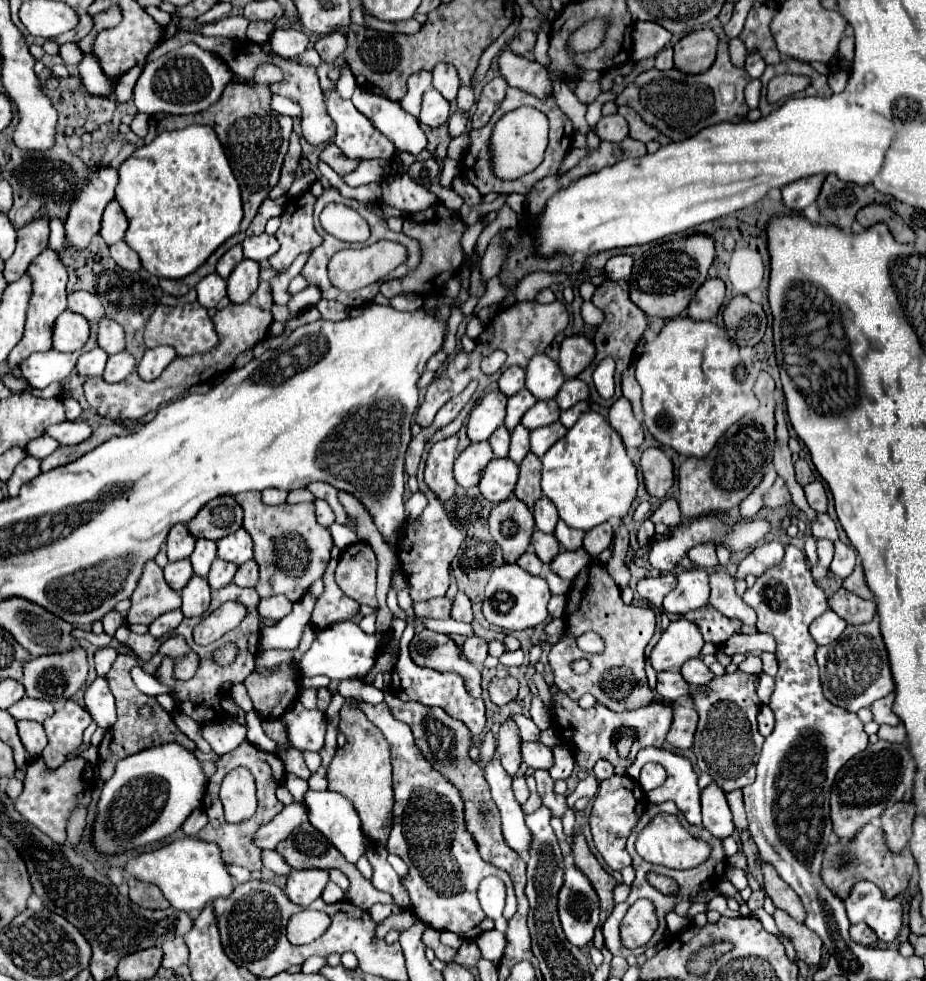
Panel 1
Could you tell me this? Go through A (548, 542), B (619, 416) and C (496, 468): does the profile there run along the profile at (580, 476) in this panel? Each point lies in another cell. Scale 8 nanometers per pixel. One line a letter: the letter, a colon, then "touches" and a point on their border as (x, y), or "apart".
A: apart
B: touches (618, 434)
C: apart

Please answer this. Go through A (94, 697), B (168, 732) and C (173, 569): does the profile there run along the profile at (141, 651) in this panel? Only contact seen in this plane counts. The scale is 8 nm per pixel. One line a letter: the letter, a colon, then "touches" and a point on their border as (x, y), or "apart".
A: apart
B: touches (141, 658)
C: apart

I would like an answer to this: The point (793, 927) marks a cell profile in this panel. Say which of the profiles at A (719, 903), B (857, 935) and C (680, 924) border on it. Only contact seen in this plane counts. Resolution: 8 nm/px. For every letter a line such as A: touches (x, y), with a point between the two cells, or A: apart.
A: apart
B: apart
C: apart

